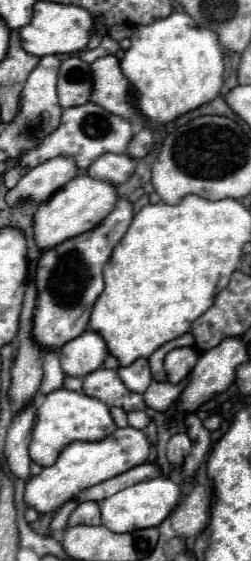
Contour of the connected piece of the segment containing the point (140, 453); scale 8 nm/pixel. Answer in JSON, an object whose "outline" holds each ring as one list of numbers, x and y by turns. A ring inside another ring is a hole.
{"outline":[[135,427,117,429,111,437,103,439,103,441,95,441,95,443,85,443,85,441,69,443,61,451,55,465,45,467,39,475,35,475,27,481,25,505,33,507,41,515,55,513,69,499,75,499,85,489,93,487,101,481,107,481,111,477,117,477,117,475,129,471,131,467,145,463,147,455,149,455,149,441,147,441,145,433,135,429]]}

